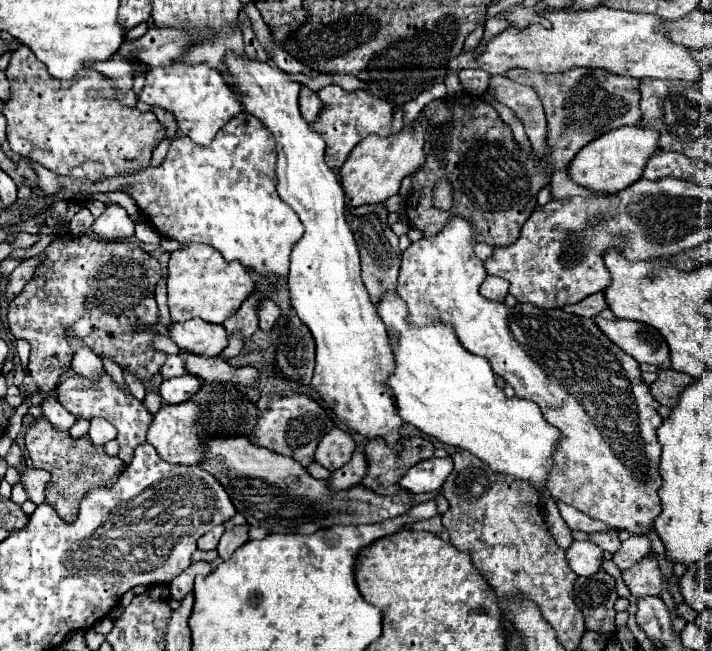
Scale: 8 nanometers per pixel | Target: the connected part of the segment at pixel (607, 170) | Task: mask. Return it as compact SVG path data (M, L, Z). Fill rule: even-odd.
M636 126L616 128L614 132L606 132L604 136L592 140L592 144L586 144L570 162L568 174L578 186L584 186L598 194L604 192L614 194L628 188L642 176L642 170L650 154L654 154L656 150L660 148L658 148L658 134L654 130L636 128Z

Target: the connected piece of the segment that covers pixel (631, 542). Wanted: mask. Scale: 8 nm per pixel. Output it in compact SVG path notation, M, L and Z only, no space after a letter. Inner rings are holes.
M630 536L628 540L622 542L620 552L616 552L612 560L620 570L626 570L626 568L634 566L638 560L642 560L644 556L648 556L650 550L652 550L652 546L650 546L648 536Z

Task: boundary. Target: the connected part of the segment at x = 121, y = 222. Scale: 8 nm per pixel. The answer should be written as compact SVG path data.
M108 204L104 214L94 220L92 232L102 240L122 240L134 236L134 220L118 204Z

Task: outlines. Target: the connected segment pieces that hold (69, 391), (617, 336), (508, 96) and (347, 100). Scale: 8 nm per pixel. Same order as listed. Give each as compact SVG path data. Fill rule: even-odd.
M78 374L74 376L68 376L60 386L58 386L58 392L60 392L60 404L70 412L74 414L76 418L96 418L96 416L102 416L106 418L110 424L116 426L118 430L118 442L120 442L120 454L118 458L124 460L126 464L132 460L132 454L134 454L134 448L144 444L146 442L146 430L152 422L152 414L144 408L142 402L138 402L136 398L132 398L130 394L118 390L118 386L112 382L112 378L108 374L100 376L100 380L86 380Z
M600 316L594 318L598 328L624 352L628 352L640 364L654 364L660 370L672 368L670 350L664 336L642 322L632 320L604 320Z
M496 76L490 78L488 84L488 94L492 94L500 104L508 106L524 124L526 136L532 142L534 152L540 156L546 154L546 118L544 118L544 108L534 92L534 88L516 84L506 76Z
M330 84L318 92L318 98L322 100L322 110L318 118L312 122L312 130L318 132L326 142L326 164L332 170L338 170L344 160L348 158L350 150L368 134L376 136L390 136L392 126L392 106L364 90L346 92L336 84Z

